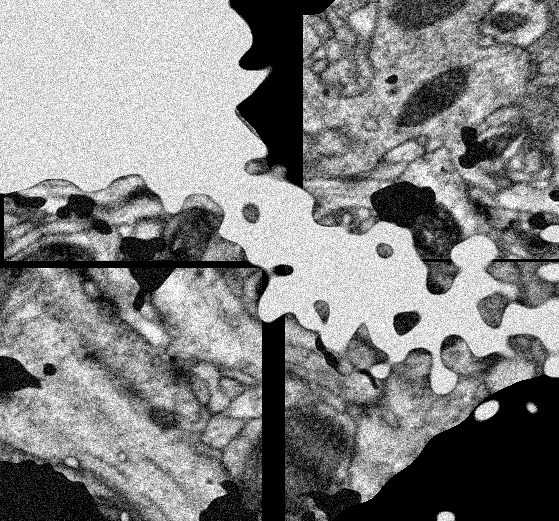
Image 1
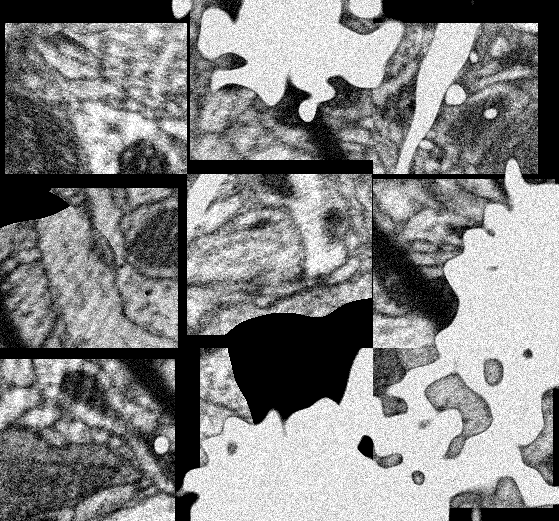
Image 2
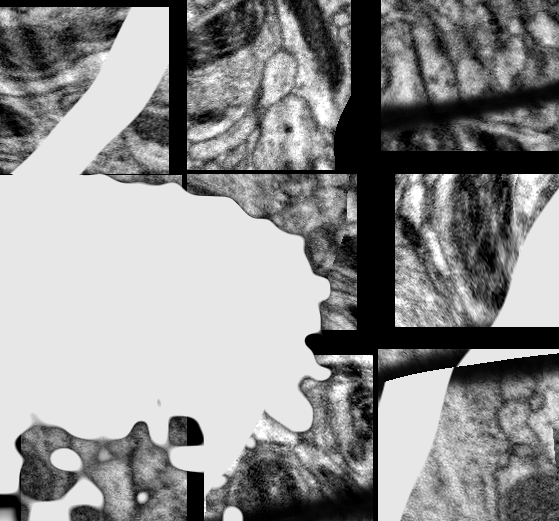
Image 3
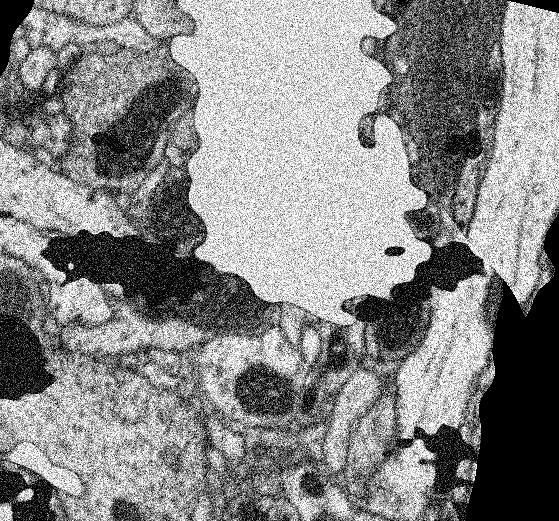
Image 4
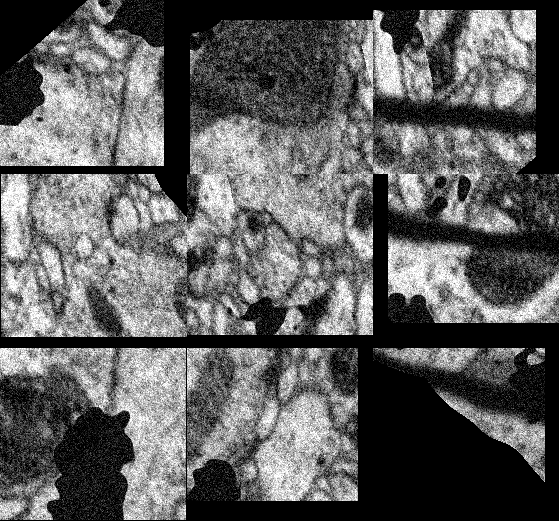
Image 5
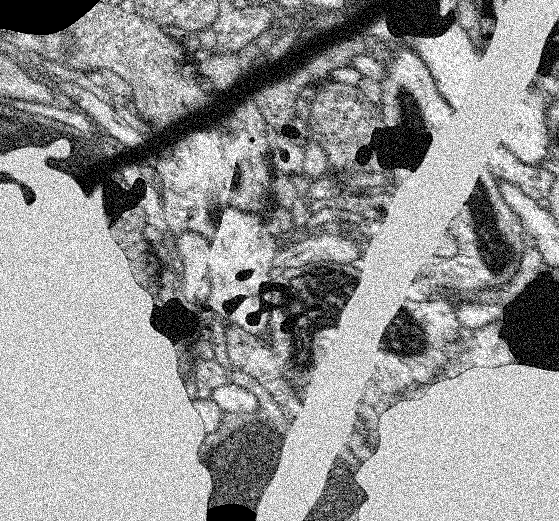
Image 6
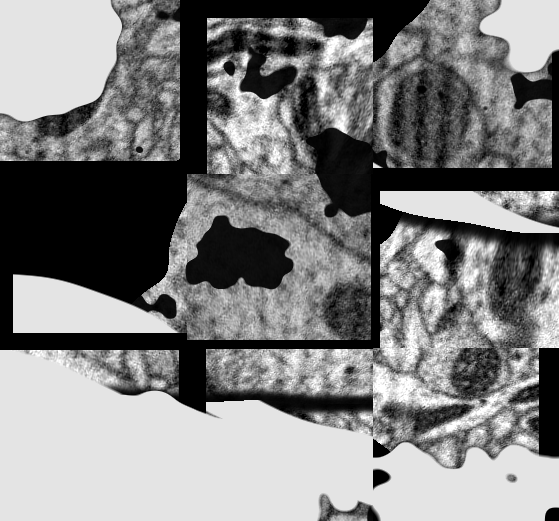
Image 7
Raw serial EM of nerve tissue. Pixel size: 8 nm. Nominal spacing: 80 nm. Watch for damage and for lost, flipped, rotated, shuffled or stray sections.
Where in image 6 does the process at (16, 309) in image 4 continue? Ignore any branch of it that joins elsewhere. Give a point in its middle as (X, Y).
(236, 487)

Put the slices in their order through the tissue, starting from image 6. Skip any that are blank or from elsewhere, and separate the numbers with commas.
6, 5, 1, 7, 3, 2, 4

